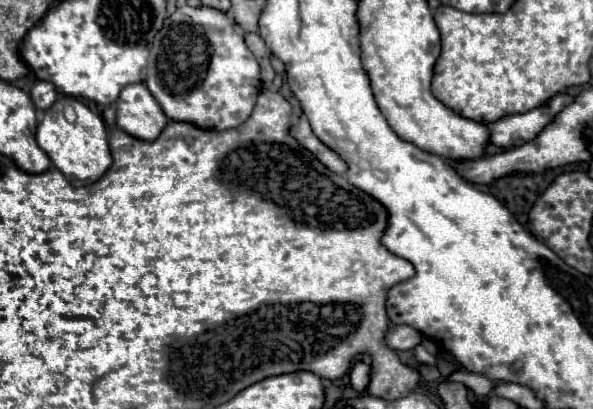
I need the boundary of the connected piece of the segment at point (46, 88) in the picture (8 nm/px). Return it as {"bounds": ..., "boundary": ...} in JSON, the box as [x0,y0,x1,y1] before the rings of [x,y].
{"bounds":[31,82,57,110],"boundary":[[[37,82],[31,90],[31,100],[33,100],[35,108],[39,108],[39,110],[51,108],[55,98],[57,98],[57,92],[55,92],[55,86],[51,86],[51,82]]]}

